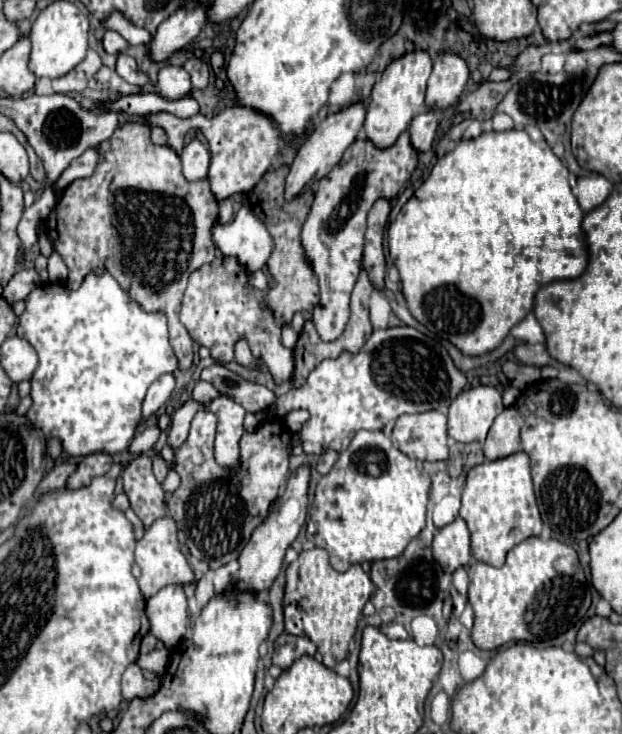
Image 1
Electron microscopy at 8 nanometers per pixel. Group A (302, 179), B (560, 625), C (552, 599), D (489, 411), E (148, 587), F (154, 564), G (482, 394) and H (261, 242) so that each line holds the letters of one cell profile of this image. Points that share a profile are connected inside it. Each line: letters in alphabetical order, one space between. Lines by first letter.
A
B C
D G
E F
H

